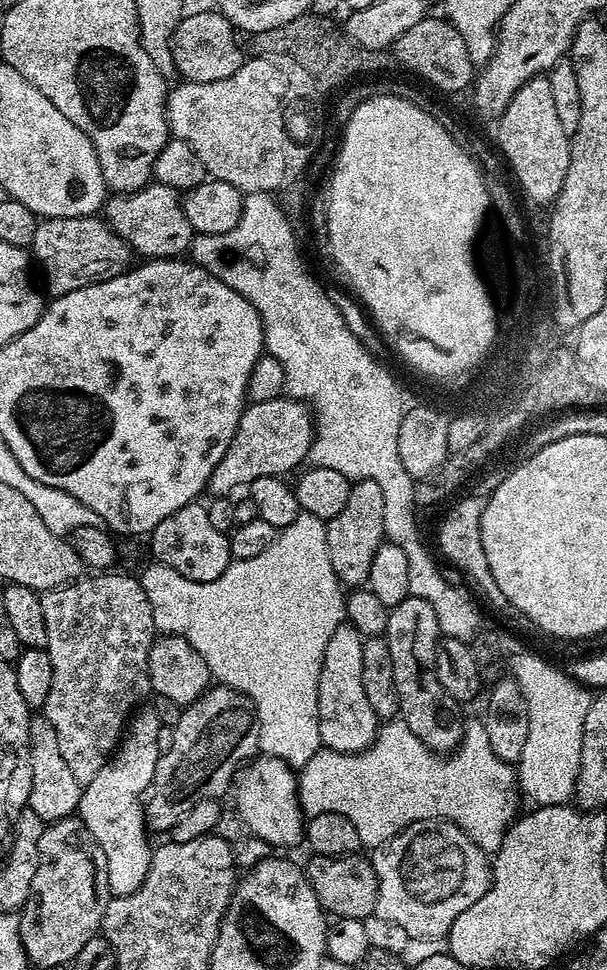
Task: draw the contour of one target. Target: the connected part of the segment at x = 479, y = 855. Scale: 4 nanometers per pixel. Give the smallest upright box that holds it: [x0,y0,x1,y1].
[370,820,492,939]

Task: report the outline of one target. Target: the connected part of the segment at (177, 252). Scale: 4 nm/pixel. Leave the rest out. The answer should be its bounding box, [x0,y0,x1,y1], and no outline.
[102,182,194,258]

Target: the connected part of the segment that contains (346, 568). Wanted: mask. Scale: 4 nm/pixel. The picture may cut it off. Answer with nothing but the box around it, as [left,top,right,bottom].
[326,479,385,586]

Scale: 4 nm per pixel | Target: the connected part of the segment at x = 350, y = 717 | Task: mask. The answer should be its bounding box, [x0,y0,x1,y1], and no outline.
[318,622,380,752]

